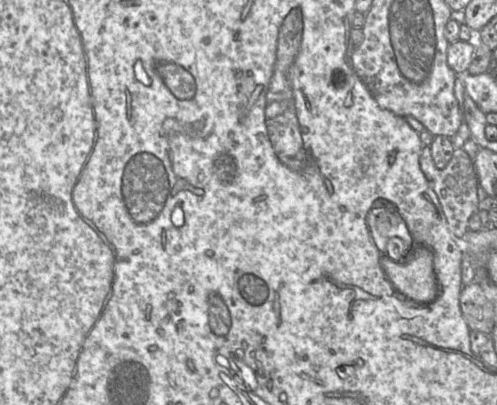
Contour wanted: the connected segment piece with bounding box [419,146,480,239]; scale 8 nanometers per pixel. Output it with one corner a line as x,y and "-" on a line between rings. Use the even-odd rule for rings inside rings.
423,146
419,162
429,185
438,197
450,231
456,238
461,239
469,230
468,222
471,215
480,211
478,176
473,161
462,148
455,149
449,163
443,169
439,169
434,164
430,146

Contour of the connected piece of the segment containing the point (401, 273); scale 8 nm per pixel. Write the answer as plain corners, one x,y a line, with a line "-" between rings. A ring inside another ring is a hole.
417,246
414,257
406,263
386,258
383,268
395,290
416,303
432,302
437,297
433,253
425,246

